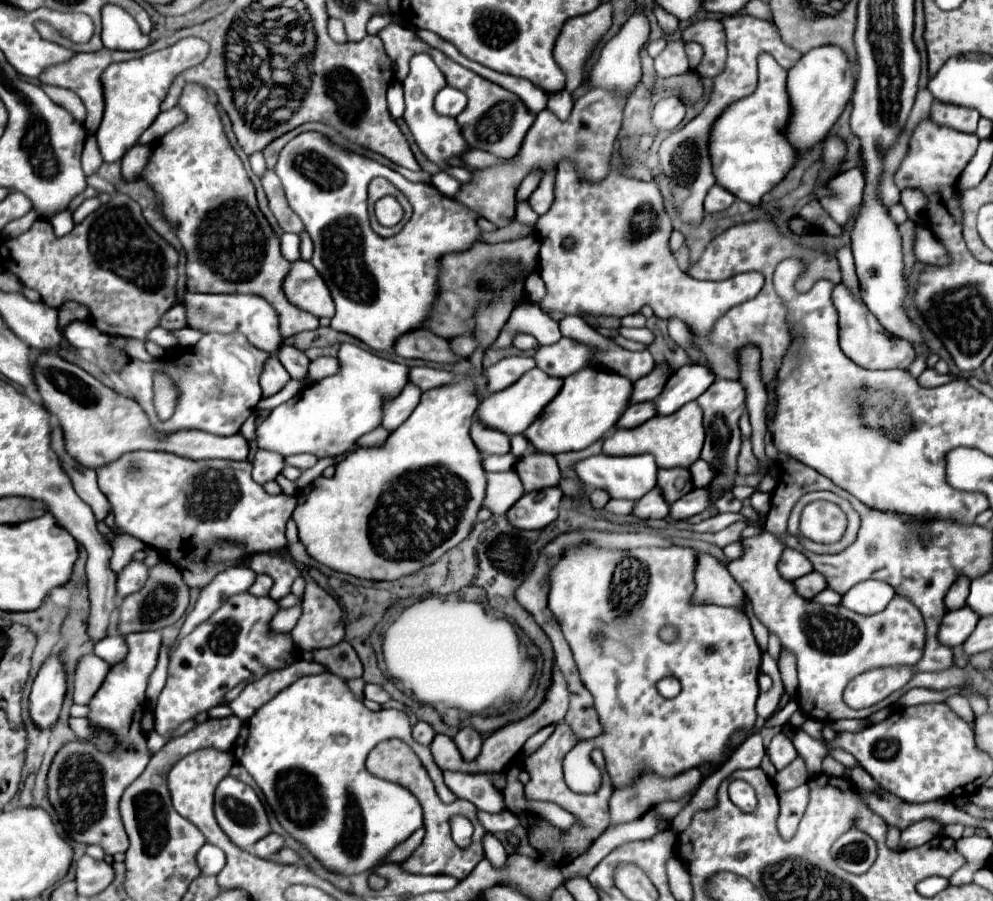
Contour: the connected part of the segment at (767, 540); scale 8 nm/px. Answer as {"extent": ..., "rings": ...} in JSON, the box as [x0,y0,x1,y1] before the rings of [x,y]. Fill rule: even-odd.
{"extent":[728,530,970,722],"rings":[[[764,530],[758,536],[742,540],[742,544],[744,556],[732,560],[728,564],[728,572],[742,586],[746,596],[750,596],[756,618],[770,632],[778,634],[784,648],[796,654],[798,704],[806,716],[820,722],[836,722],[840,718],[868,718],[880,708],[894,704],[910,688],[946,690],[952,686],[966,686],[970,682],[970,676],[958,666],[950,666],[942,672],[918,672],[918,680],[910,680],[904,688],[878,702],[876,708],[848,708],[842,700],[842,692],[846,684],[860,672],[868,672],[872,668],[888,668],[894,664],[914,666],[920,662],[926,644],[926,628],[920,612],[912,608],[908,600],[900,600],[900,596],[894,596],[882,612],[872,616],[854,614],[844,606],[816,604],[798,596],[794,584],[778,574],[778,560],[784,552],[784,542],[778,536]]]}

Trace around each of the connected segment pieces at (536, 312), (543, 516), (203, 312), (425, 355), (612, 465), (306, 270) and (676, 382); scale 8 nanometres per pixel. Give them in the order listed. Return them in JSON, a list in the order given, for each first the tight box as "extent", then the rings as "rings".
[{"extent":[490,302,562,349],"rings":[[[523,302],[526,304],[520,304],[512,310],[510,318],[508,318],[498,338],[490,346],[491,348],[503,349],[511,346],[518,332],[532,334],[540,346],[558,342],[562,338],[558,322],[552,320],[548,314],[544,314],[538,303]]]},{"extent":[508,486,562,530],"rings":[[[560,486],[542,488],[538,492],[526,492],[510,510],[508,520],[516,528],[536,530],[544,528],[558,518],[558,506],[562,500]]]},{"extent":[184,292,284,354],"rings":[[[186,292],[184,296],[186,304],[186,314],[188,314],[188,324],[190,328],[204,330],[204,332],[242,332],[250,344],[256,348],[276,354],[284,346],[284,338],[280,334],[278,326],[278,316],[276,310],[258,294],[196,294],[196,292]]]},{"extent":[394,328,466,364],"rings":[[[424,328],[400,336],[394,346],[394,352],[402,358],[420,358],[426,362],[440,362],[440,364],[456,364],[466,360],[452,352],[450,340]]]},{"extent":[574,454,656,500],"rings":[[[598,454],[586,460],[578,460],[574,464],[576,476],[590,488],[602,488],[612,498],[628,498],[628,500],[640,500],[646,492],[650,492],[656,486],[656,460],[652,454],[638,454],[638,456],[606,456]]]},{"extent":[284,260,334,318],"rings":[[[298,260],[292,264],[290,276],[288,280],[284,280],[284,292],[288,300],[292,300],[292,304],[312,312],[316,318],[334,316],[334,302],[328,286],[310,262]]]},{"extent":[656,364,716,414],"rings":[[[686,364],[678,368],[656,400],[658,414],[674,414],[686,402],[692,402],[702,392],[706,392],[714,380],[716,376],[700,364]]]}]

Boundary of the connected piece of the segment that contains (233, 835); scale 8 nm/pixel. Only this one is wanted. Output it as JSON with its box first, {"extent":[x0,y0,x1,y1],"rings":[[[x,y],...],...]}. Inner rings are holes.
{"extent":[214,776,272,848],"rings":[[[226,776],[218,788],[216,788],[216,800],[214,800],[214,814],[216,814],[216,820],[220,824],[220,828],[226,832],[226,836],[238,846],[238,848],[248,848],[252,844],[256,844],[258,840],[262,840],[264,836],[268,836],[272,830],[270,830],[270,822],[268,822],[268,814],[260,802],[260,798],[256,796],[256,792],[232,778],[232,776]]]}

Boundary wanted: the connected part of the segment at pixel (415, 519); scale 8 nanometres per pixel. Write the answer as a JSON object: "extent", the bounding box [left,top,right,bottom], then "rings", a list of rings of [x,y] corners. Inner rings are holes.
{"extent":[294,378,486,580],"rings":[[[470,378],[460,380],[458,384],[452,386],[440,386],[440,388],[432,388],[426,390],[420,396],[418,406],[414,408],[414,412],[408,416],[408,420],[404,424],[400,424],[394,432],[390,432],[390,436],[386,438],[386,442],[382,446],[370,446],[370,448],[356,448],[352,452],[348,452],[348,456],[336,464],[336,472],[332,478],[324,478],[320,476],[310,488],[302,490],[300,496],[300,504],[294,512],[294,520],[298,524],[298,536],[306,546],[306,552],[318,560],[320,564],[336,570],[336,572],[344,572],[344,574],[352,574],[356,578],[364,578],[364,580],[398,580],[402,576],[414,574],[420,568],[434,564],[444,552],[448,552],[450,548],[454,548],[456,544],[460,544],[468,534],[470,534],[470,526],[474,524],[478,510],[482,508],[484,496],[486,496],[486,472],[482,468],[482,454],[478,452],[476,444],[472,442],[468,430],[470,430],[470,420],[472,420],[472,412],[476,412],[476,404],[478,404],[478,396],[476,396],[476,386]]]}

